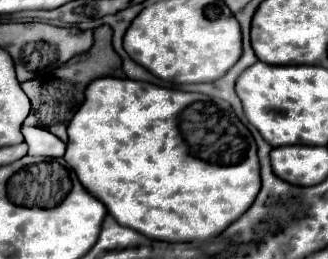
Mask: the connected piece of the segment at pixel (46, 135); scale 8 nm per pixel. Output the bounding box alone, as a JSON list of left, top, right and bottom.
[21,128,65,158]

